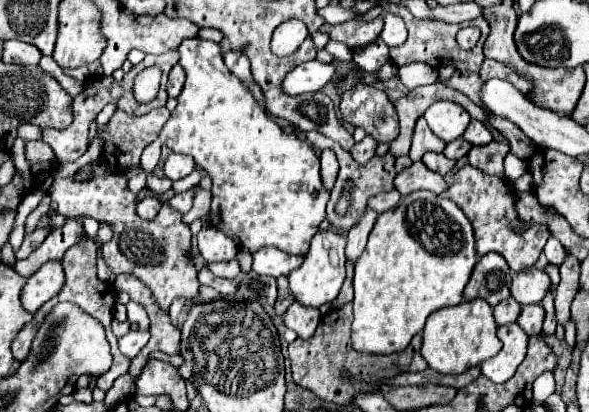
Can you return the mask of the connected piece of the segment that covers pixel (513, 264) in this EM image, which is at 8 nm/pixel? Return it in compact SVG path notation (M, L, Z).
M466 164L460 170L456 170L454 184L442 196L450 198L472 222L478 256L484 256L488 252L498 252L500 256L506 258L512 272L522 272L536 264L550 236L550 230L544 224L528 224L524 232L516 232L516 228L520 228L524 222L518 218L516 196L506 178L484 174L480 168Z

